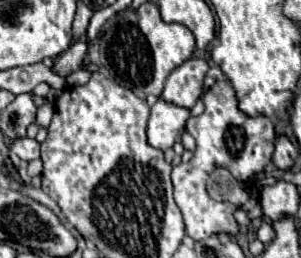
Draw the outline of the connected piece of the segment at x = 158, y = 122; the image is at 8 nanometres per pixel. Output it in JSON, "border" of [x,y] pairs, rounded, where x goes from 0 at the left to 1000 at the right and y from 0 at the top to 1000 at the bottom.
{"border":[[[532,384],[498,430],[492,554],[532,585],[565,578],[585,547],[598,547],[598,531],[618,500],[625,453],[631,453],[625,422]]]}

